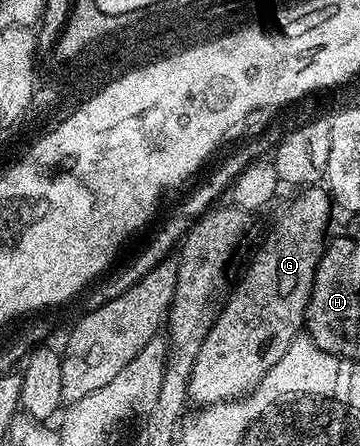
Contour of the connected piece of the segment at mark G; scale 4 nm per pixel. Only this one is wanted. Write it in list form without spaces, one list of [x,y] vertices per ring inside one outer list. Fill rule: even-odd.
[[[308,186],[303,189],[304,192],[288,209],[284,212],[284,217],[276,224],[276,229],[272,232],[272,237],[265,242],[260,253],[253,260],[252,265],[244,272],[244,277],[240,280],[240,285],[232,292],[232,297],[224,304],[224,309],[215,313],[214,319],[209,327],[208,332],[204,335],[202,346],[198,350],[195,362],[192,363],[192,373],[188,379],[188,400],[196,403],[196,406],[207,406],[210,404],[227,404],[229,402],[243,401],[247,396],[255,390],[258,382],[262,382],[262,378],[266,378],[266,374],[270,370],[270,366],[274,366],[274,362],[278,362],[278,358],[282,358],[282,354],[286,354],[286,350],[290,350],[290,342],[294,342],[297,336],[301,335],[304,328],[304,312],[308,309],[308,299],[312,293],[312,283],[314,282],[314,274],[316,267],[320,261],[320,255],[326,247],[326,235],[324,231],[328,228],[328,215],[334,212],[334,204],[330,199],[327,191],[320,186]]]

